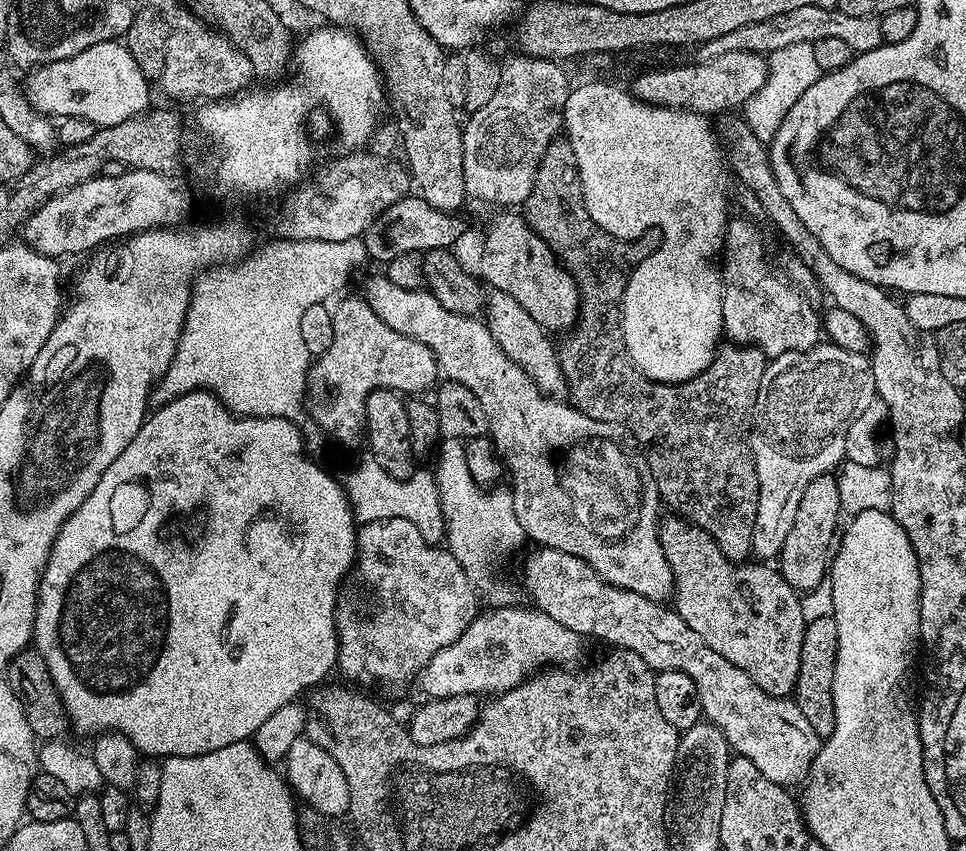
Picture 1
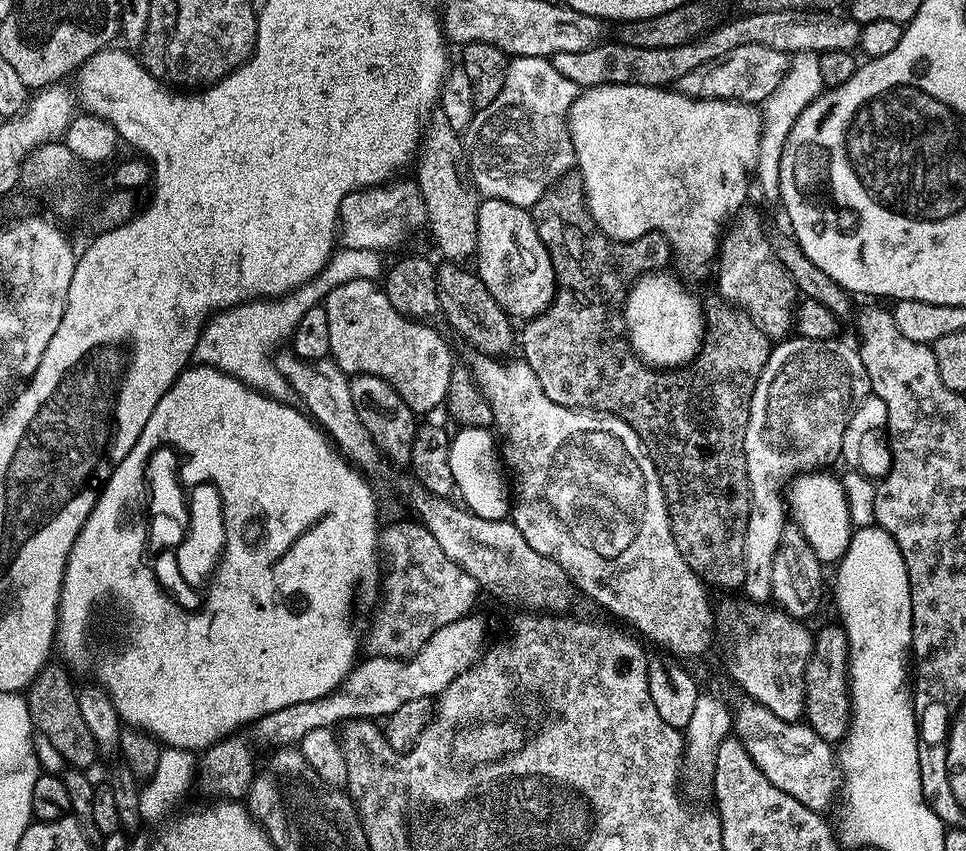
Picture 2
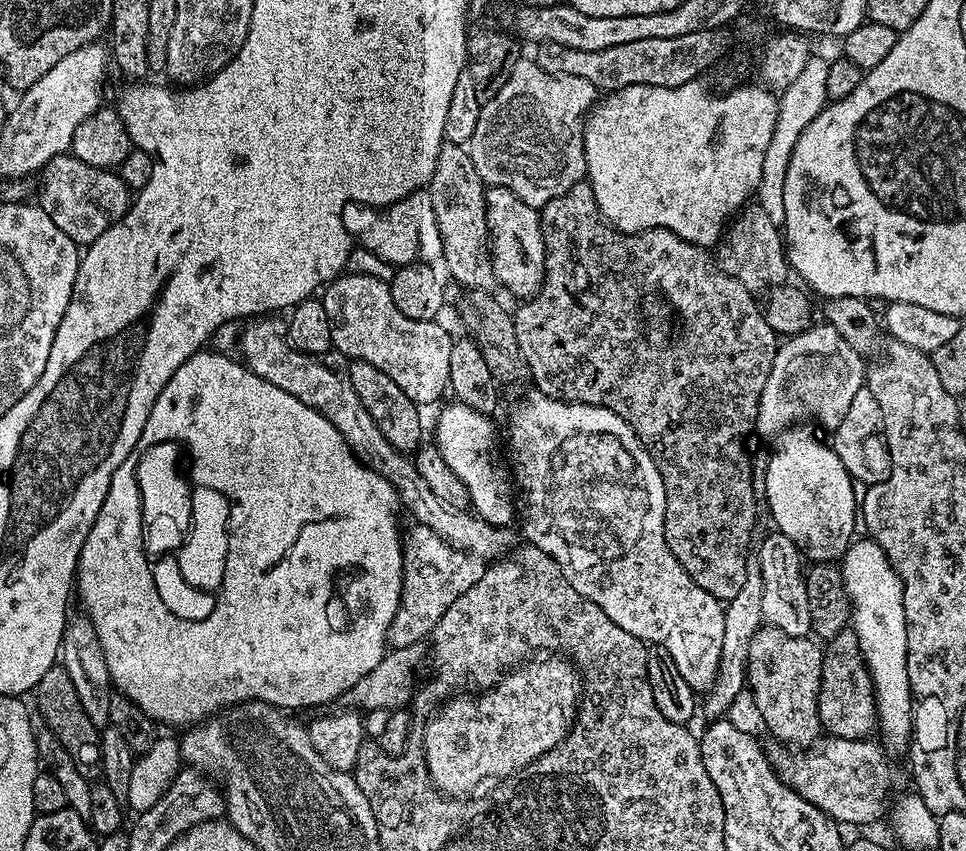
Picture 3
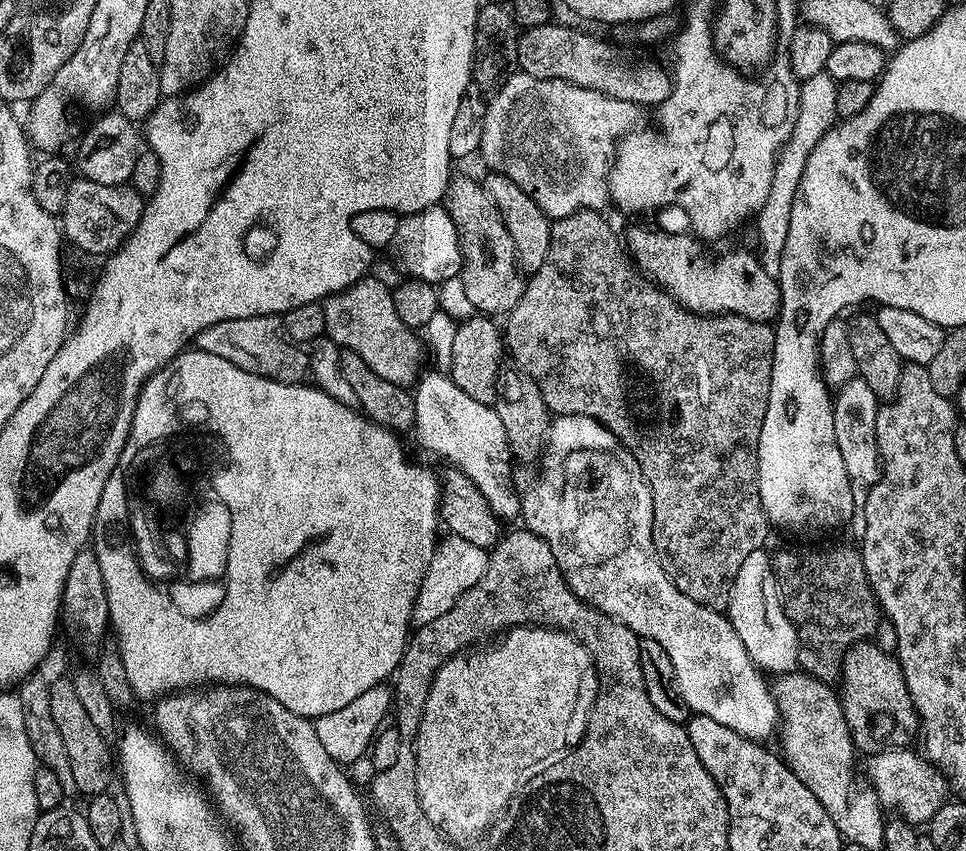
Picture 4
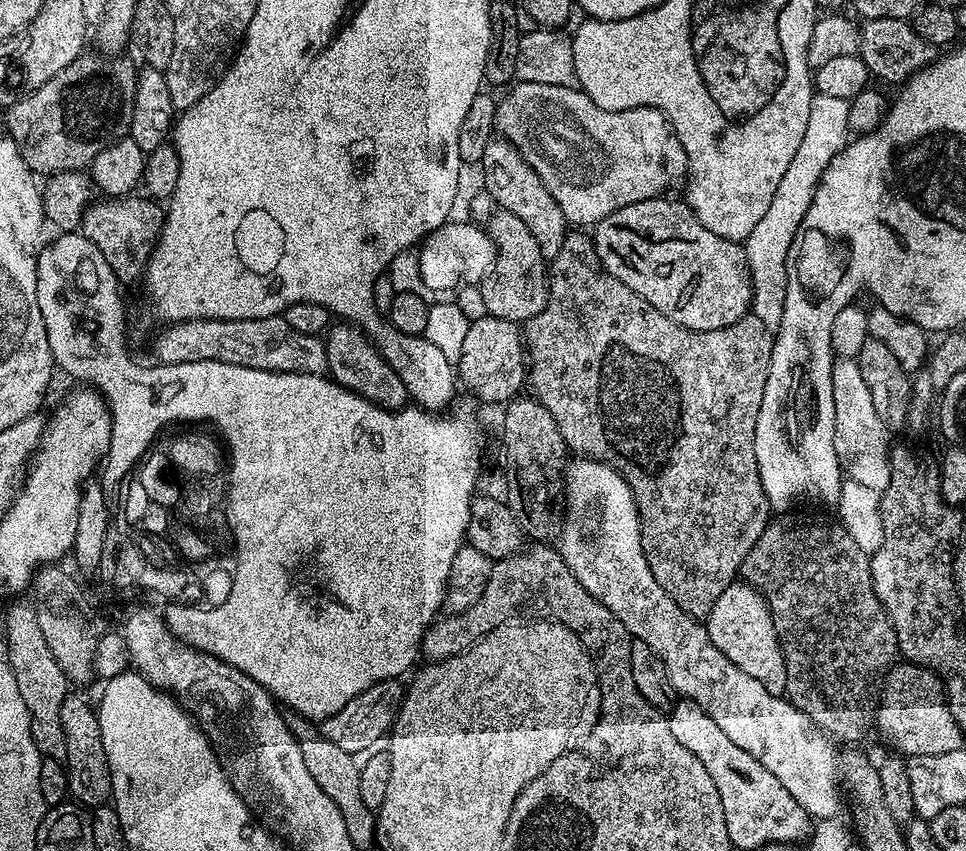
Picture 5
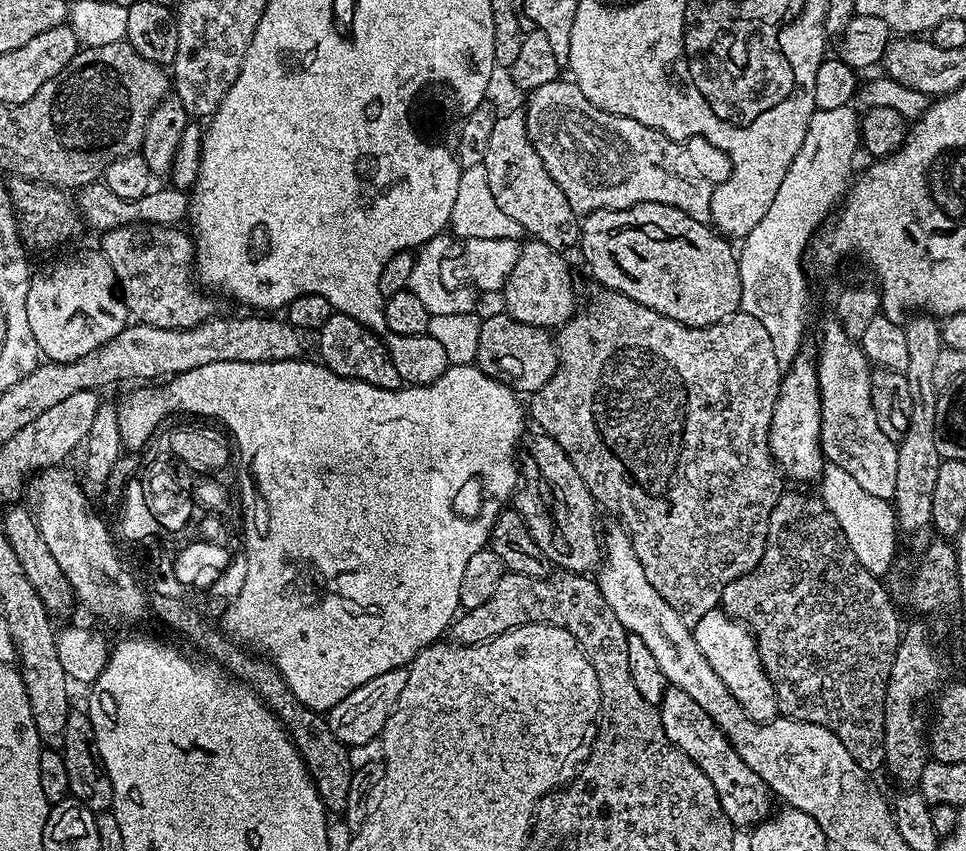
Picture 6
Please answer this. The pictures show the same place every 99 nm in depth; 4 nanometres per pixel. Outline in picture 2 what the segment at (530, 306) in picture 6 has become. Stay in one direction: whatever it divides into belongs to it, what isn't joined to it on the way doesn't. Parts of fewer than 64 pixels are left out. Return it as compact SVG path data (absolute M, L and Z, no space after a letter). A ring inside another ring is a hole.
M436 118L432 125L425 127L419 149L414 157L414 179L420 188L424 199L424 208L428 211L426 221L427 231L432 231L432 240L440 247L440 252L452 262L464 262L471 257L476 250L478 242L478 206L482 199L472 182L472 174L468 170L468 158L461 133L455 132L442 118Z

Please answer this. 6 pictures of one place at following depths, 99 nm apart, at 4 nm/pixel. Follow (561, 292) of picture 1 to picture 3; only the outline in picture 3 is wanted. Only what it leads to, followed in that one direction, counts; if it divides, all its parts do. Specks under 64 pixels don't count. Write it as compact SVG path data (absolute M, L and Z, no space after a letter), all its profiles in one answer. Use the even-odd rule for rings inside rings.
M489 187L485 191L484 197L486 198L488 238L492 249L492 269L496 275L496 284L504 287L510 295L520 296L519 298L536 295L536 291L540 289L544 281L544 263L546 262L539 211L526 206L526 202L522 202L522 198L518 198L518 194L510 194L510 190L505 188Z

